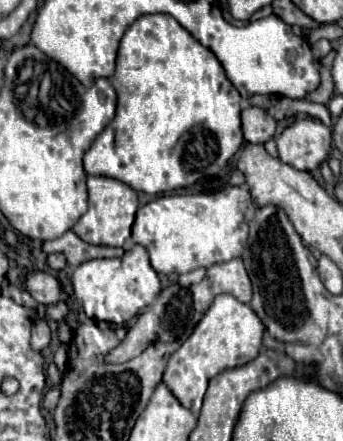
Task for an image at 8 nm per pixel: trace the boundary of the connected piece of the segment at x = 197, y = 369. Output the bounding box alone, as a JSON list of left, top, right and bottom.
[163,295,263,415]

